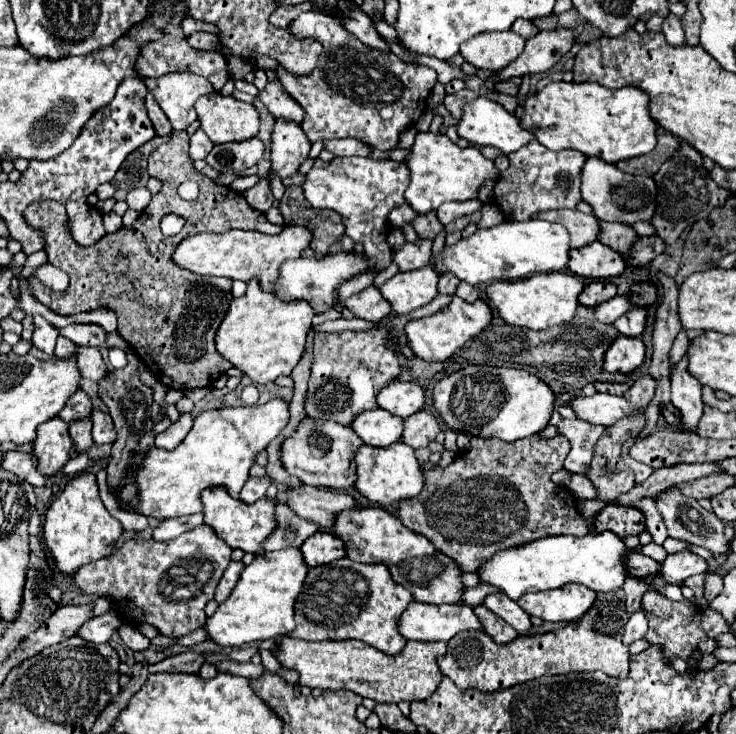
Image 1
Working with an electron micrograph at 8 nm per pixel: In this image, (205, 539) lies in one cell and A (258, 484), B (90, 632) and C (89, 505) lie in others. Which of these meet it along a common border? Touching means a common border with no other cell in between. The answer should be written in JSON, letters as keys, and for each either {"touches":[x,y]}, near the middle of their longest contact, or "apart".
{"A":"apart","B":{"touches":[118,616]},"C":{"touches":[95,561]}}

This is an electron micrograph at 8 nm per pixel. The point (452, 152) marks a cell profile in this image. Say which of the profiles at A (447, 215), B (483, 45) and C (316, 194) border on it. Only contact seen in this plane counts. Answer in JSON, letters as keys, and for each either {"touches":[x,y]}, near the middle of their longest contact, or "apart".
{"A":{"touches":[454,201]},"B":"apart","C":{"touches":[408,182]}}

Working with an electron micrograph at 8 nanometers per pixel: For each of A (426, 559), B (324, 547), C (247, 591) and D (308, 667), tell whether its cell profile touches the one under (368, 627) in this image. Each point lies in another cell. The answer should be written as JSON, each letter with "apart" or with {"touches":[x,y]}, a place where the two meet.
{"A":{"touches":[388,571]},"B":{"touches":[326,563]},"C":{"touches":[295,601]},"D":{"touches":[353,640]}}

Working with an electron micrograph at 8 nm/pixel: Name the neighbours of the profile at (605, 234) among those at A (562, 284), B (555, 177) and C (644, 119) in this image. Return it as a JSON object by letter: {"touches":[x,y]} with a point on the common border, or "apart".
{"A":"apart","B":"apart","C":"apart"}

